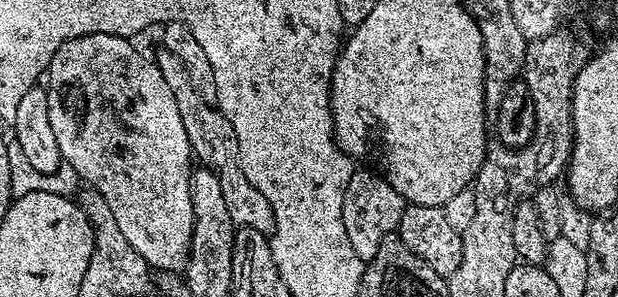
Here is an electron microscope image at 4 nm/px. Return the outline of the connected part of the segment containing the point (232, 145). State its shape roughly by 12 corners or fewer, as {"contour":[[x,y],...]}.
{"contour":[[165,48],[156,61],[193,157],[220,180],[235,227],[274,229],[272,206],[240,168],[232,124]]}

